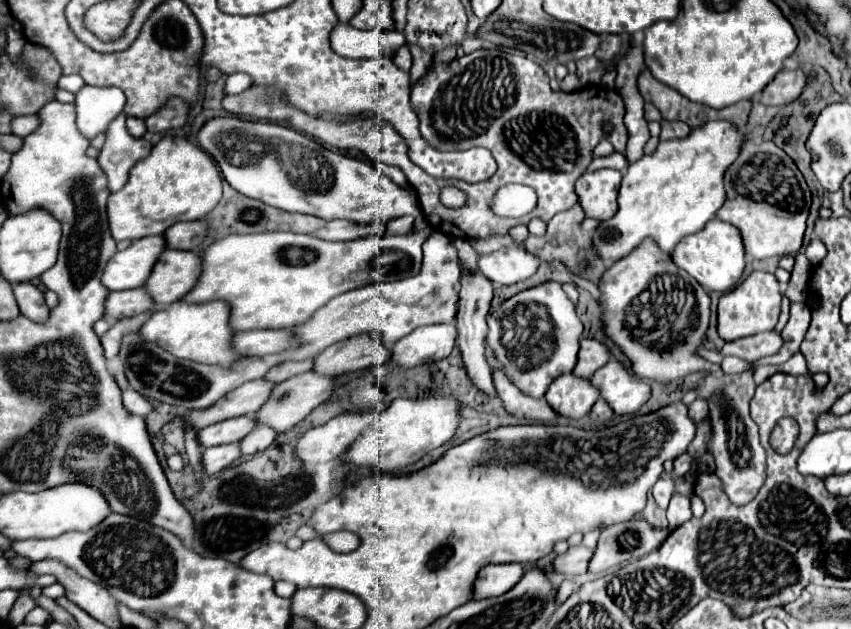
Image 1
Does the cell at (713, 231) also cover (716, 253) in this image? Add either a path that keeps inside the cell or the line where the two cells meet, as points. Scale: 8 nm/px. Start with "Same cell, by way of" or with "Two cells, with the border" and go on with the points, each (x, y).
Same cell, by way of (721, 242)

